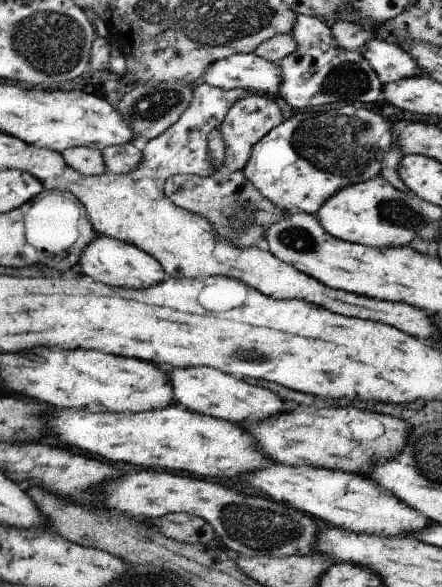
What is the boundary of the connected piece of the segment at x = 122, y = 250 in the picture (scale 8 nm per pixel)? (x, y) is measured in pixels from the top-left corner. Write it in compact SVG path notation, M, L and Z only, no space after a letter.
M96 234L94 240L83 249L82 256L83 258L79 262L82 272L85 272L93 280L103 282L110 287L123 286L123 288L146 289L169 278L161 264L150 254L132 244L105 235Z

